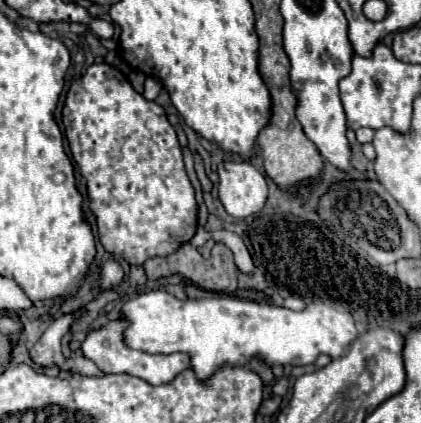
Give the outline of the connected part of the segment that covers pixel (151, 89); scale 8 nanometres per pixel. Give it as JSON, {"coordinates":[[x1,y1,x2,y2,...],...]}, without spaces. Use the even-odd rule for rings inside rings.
{"coordinates":[[148,77,146,83,144,83,144,97,146,99,156,99,160,89,162,89,162,83,158,79,154,79,154,77]]}

